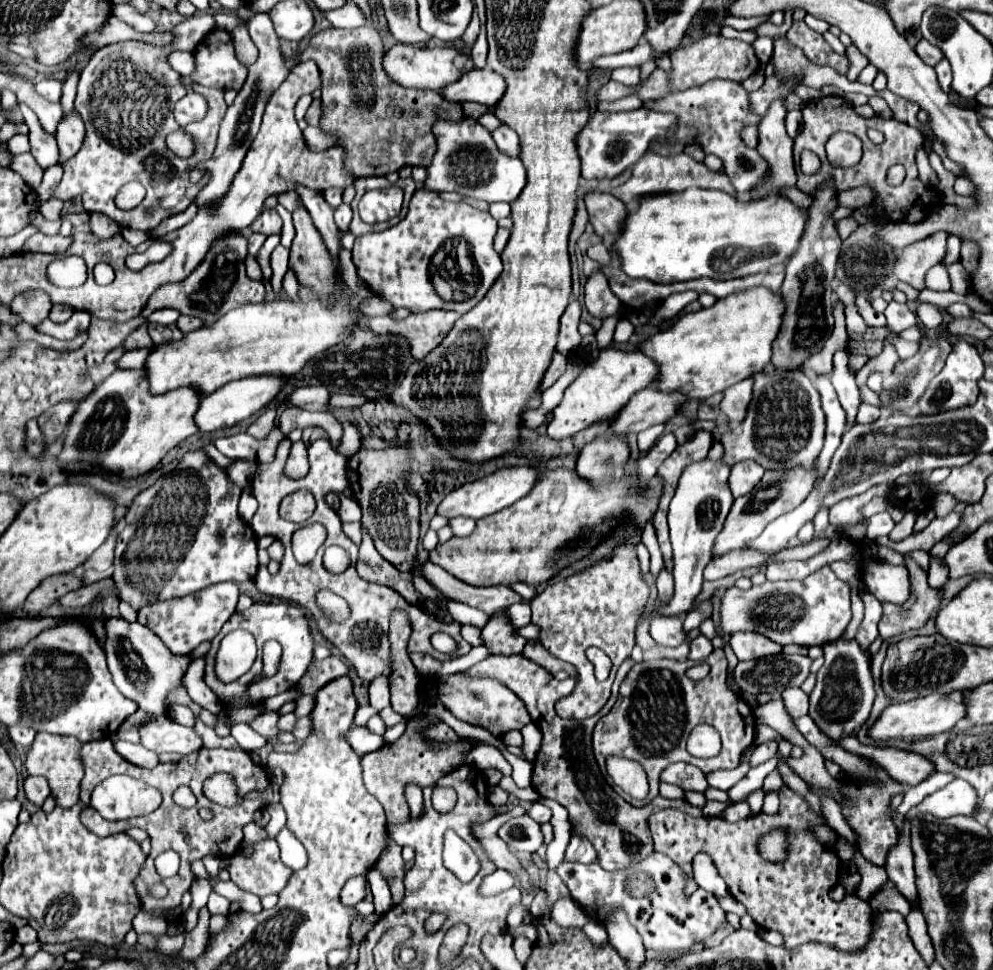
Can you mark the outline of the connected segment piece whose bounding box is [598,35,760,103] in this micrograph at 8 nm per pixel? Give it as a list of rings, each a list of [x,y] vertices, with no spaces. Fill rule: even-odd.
[[[706,35],[702,37],[700,41],[688,45],[688,47],[680,47],[676,49],[672,55],[672,69],[670,73],[656,67],[652,71],[652,75],[646,79],[646,83],[630,89],[630,87],[624,87],[616,81],[610,81],[608,85],[604,85],[600,89],[600,99],[620,99],[628,93],[638,93],[640,99],[644,103],[648,101],[658,101],[662,97],[666,97],[668,93],[672,91],[686,91],[686,89],[692,89],[692,87],[698,87],[698,85],[704,85],[706,81],[712,81],[712,79],[730,79],[730,81],[738,81],[742,83],[744,79],[748,79],[752,73],[756,73],[756,69],[760,67],[760,61],[752,49],[752,45],[748,43],[742,43],[742,41],[736,41],[736,39],[726,39],[722,35]],[[608,87],[608,89],[606,89]]]

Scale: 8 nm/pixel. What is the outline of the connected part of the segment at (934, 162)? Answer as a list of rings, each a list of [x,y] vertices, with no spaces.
[[[934,151],[930,153],[930,165],[938,173],[938,179],[940,179],[938,193],[940,193],[940,197],[945,203],[957,204],[962,207],[972,207],[974,205],[975,201],[971,197],[962,197],[954,193],[953,186],[954,181],[956,181],[956,175],[942,167],[942,161]]]

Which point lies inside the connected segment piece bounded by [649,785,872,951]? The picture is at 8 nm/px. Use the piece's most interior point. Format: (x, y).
(791, 897)

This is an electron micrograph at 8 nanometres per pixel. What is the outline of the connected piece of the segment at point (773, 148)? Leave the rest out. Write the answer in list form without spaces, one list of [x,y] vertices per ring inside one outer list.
[[[786,97],[774,99],[766,115],[758,123],[758,153],[770,165],[770,177],[752,193],[752,197],[764,197],[774,187],[796,185],[794,161],[792,161],[792,139],[784,127],[786,119]]]

